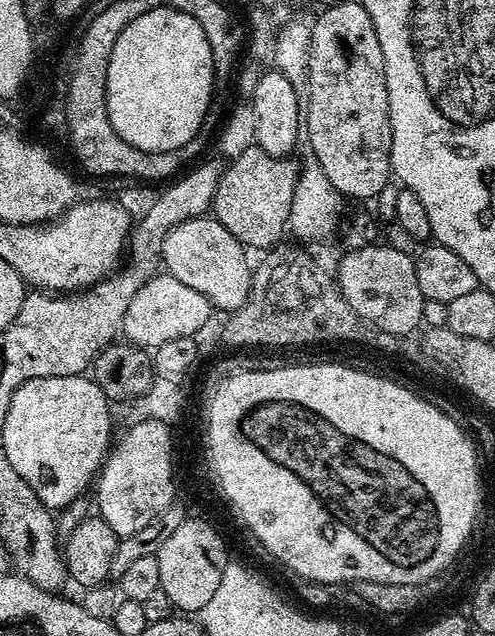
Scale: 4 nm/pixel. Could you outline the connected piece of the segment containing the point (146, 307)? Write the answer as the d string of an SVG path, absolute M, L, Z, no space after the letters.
M167 271L151 277L145 285L130 299L130 307L126 307L123 336L131 344L154 351L162 343L170 343L170 339L183 337L195 338L196 332L211 319L214 307L206 299L206 295L198 295L194 287L186 287L178 279L174 279Z

